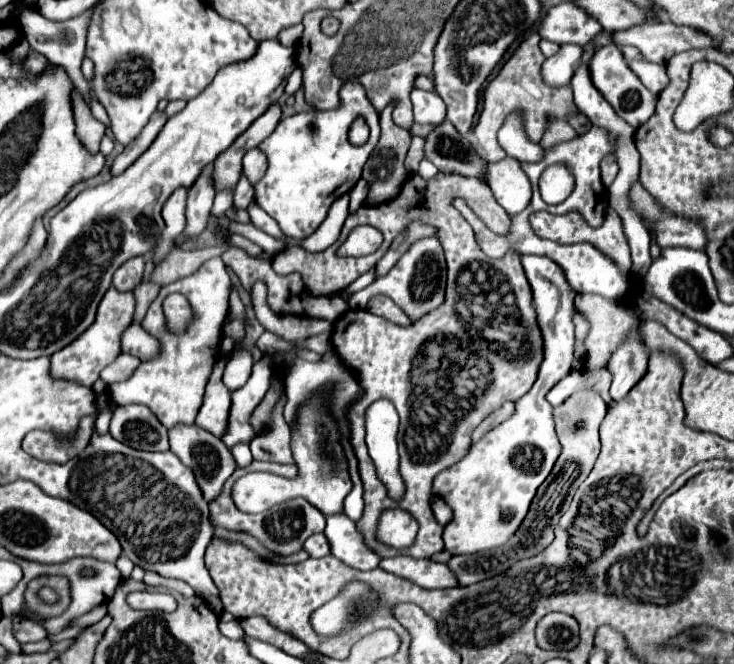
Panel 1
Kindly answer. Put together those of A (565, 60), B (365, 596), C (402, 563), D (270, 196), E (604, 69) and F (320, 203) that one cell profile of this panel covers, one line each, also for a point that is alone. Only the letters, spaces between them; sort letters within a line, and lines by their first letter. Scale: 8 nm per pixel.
A
B
C
D F
E

